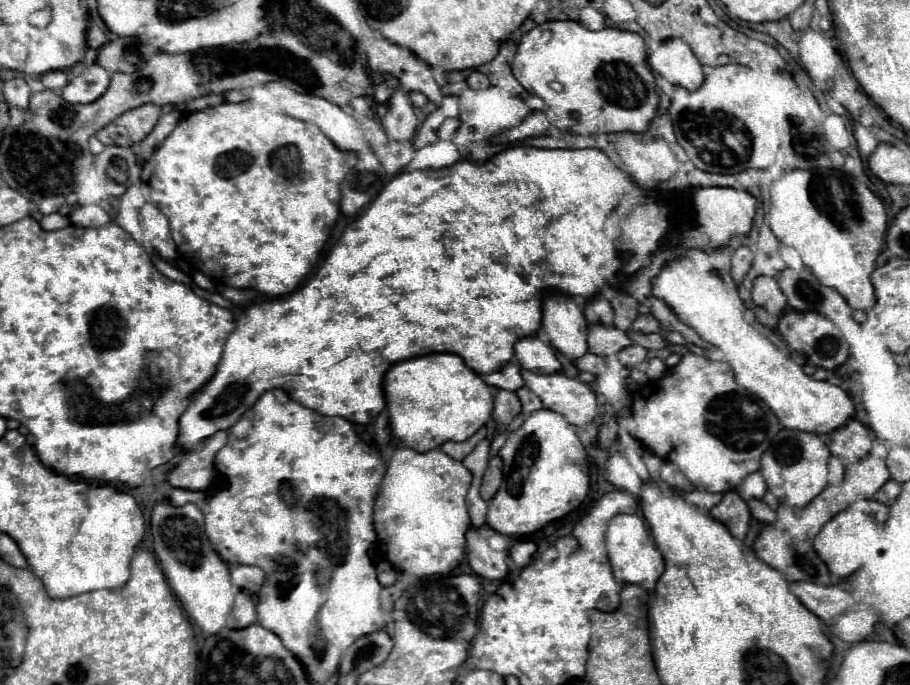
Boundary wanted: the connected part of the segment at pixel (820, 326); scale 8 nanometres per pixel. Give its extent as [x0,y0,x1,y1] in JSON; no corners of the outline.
[778,311,848,369]

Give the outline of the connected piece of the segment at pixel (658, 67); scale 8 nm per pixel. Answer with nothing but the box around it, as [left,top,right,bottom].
[648,39,702,91]

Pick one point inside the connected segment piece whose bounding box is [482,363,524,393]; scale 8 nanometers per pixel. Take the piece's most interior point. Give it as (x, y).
(508, 378)

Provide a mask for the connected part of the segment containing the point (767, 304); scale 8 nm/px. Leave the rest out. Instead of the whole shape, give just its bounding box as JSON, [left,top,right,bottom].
[752,277,786,315]

